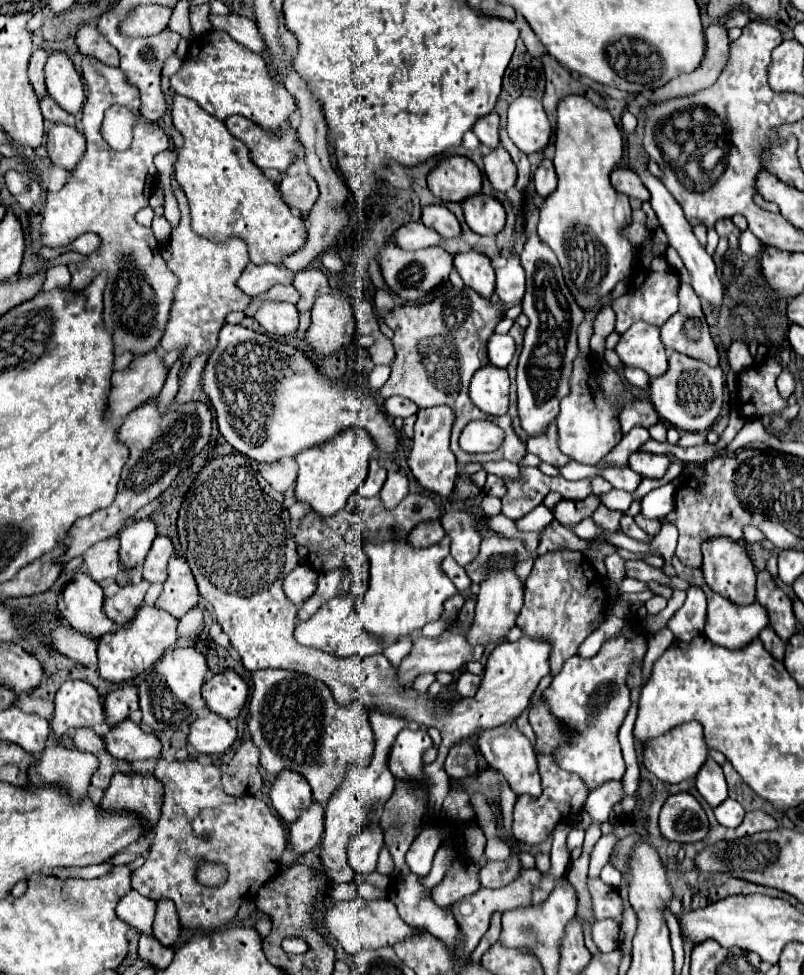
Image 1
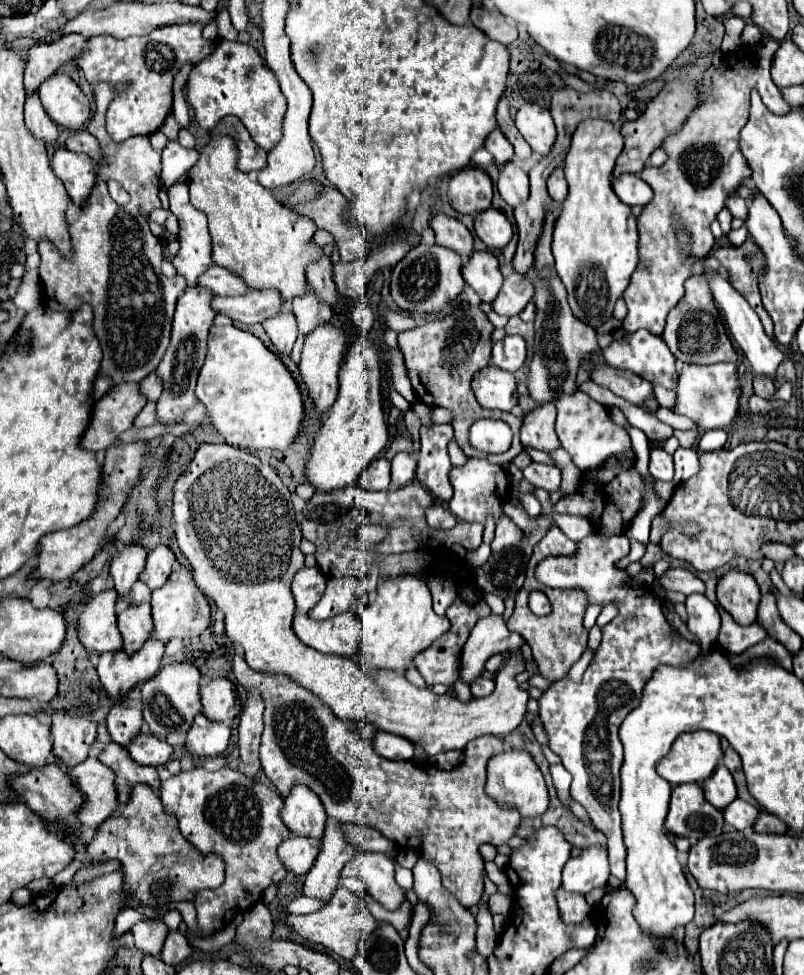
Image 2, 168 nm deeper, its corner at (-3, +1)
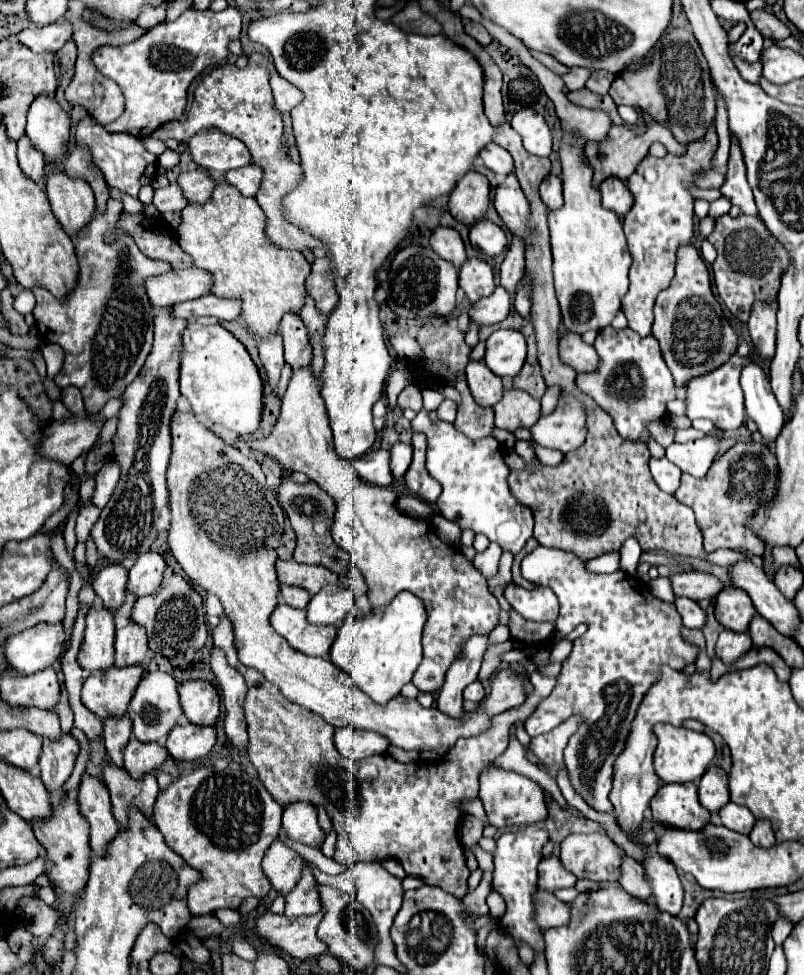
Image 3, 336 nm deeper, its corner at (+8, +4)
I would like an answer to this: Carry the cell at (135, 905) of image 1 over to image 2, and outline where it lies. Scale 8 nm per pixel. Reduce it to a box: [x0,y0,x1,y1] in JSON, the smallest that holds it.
[131,920,169,956]

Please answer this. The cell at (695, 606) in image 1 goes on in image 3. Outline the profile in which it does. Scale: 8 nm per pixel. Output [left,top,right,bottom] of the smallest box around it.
[674,597,706,629]

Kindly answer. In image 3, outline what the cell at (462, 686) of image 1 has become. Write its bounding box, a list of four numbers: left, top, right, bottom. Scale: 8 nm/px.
[464,681,486,701]

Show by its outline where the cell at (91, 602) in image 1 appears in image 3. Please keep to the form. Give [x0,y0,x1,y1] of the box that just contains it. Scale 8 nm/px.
[78,607,114,671]

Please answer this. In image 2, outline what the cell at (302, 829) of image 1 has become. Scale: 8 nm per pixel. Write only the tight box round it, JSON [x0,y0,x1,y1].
[277,834,321,876]

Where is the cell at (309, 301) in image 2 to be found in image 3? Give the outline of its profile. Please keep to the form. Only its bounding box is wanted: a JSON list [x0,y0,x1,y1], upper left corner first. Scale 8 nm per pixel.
[280,315,312,369]

